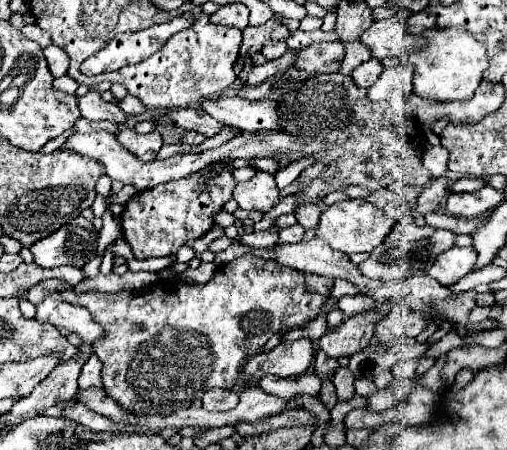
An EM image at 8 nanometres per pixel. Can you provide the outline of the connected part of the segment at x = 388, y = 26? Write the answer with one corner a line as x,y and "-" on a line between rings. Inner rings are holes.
395,16
389,20
373,22
361,36
359,42
371,50
371,58
383,60
389,56
405,58
411,50
421,48
423,38
413,36
405,30
403,22
399,22

